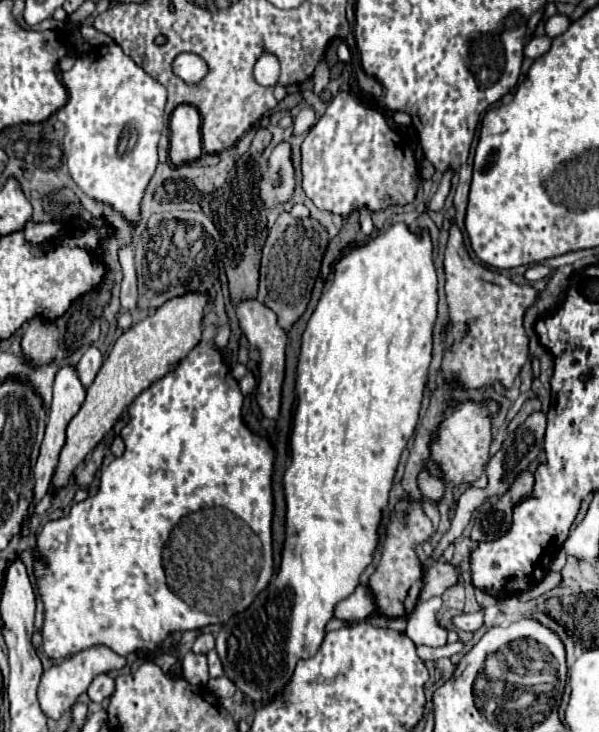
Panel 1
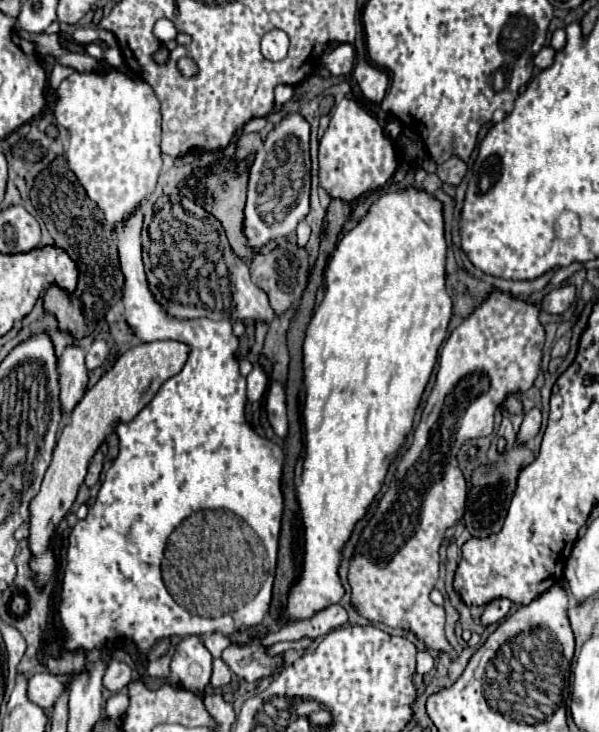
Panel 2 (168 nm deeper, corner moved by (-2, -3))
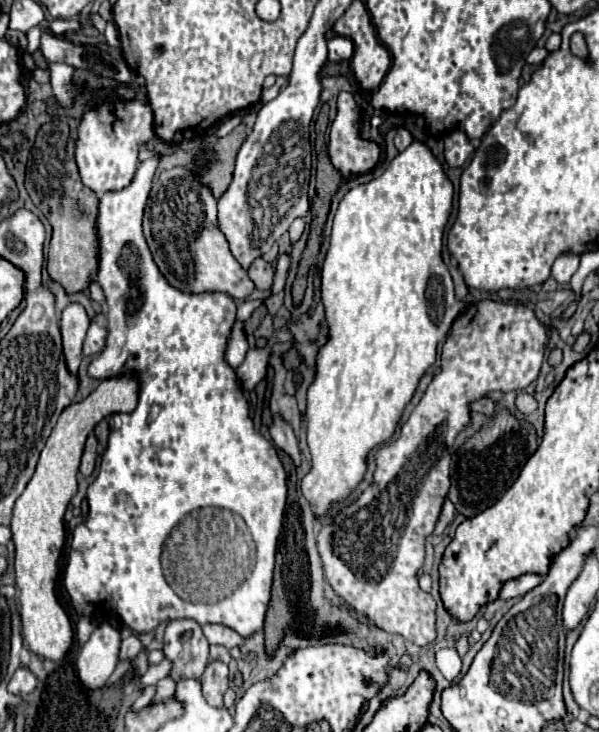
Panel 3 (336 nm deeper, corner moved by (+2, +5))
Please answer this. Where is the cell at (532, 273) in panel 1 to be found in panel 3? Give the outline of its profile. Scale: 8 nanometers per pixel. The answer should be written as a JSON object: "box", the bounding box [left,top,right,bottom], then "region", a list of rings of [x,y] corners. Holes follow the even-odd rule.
{"box":[552,253,580,285],"region":[[[574,253],[560,255],[560,257],[554,261],[552,277],[554,277],[560,285],[562,285],[562,283],[568,283],[568,281],[570,281],[570,277],[576,273],[578,263],[580,263],[580,257],[578,257],[578,255],[574,255]]]}

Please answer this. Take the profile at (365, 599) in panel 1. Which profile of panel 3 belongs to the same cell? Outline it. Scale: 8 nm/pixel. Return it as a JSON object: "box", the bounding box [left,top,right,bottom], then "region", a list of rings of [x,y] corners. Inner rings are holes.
{"box":[202,623,242,649],"region":[[[208,623],[208,625],[202,627],[202,631],[204,631],[208,643],[218,643],[218,645],[224,645],[228,649],[230,647],[238,647],[242,643],[242,637],[236,631],[228,629],[226,625],[212,625],[212,623]]]}

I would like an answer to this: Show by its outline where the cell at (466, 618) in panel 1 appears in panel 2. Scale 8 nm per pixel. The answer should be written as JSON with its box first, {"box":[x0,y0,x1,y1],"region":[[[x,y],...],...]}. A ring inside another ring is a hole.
{"box":[480,599,512,627],"region":[[[494,599],[494,601],[490,601],[490,603],[484,607],[484,613],[482,613],[482,617],[480,617],[480,623],[482,623],[484,627],[488,627],[488,625],[492,625],[492,623],[498,623],[500,619],[506,617],[506,613],[508,613],[510,607],[512,607],[512,601],[508,601],[508,599]]]}

